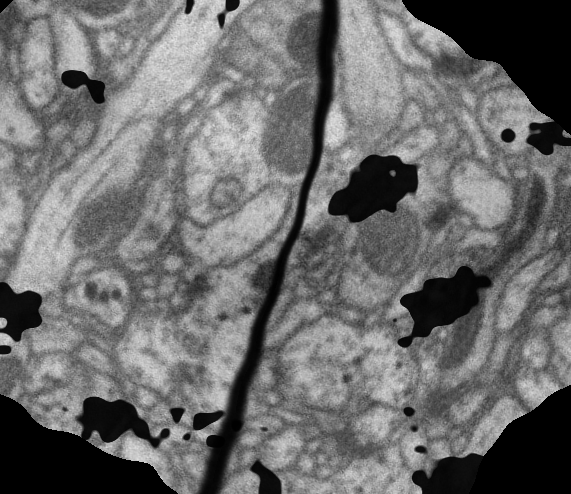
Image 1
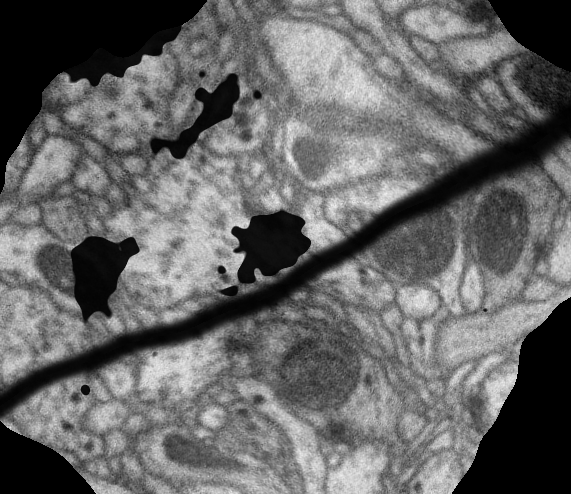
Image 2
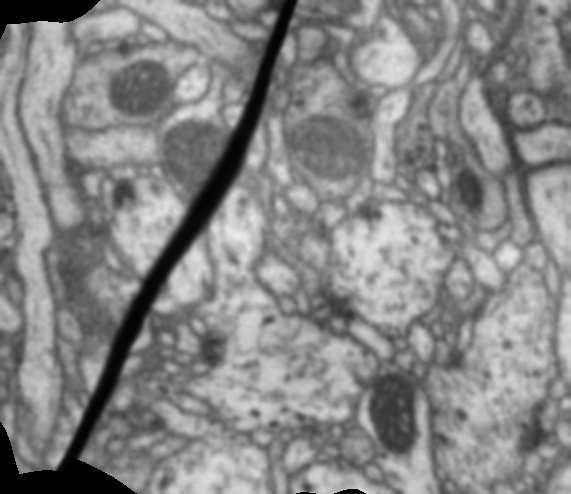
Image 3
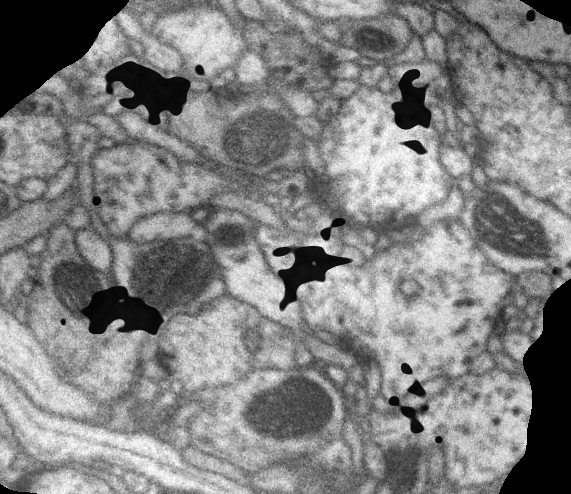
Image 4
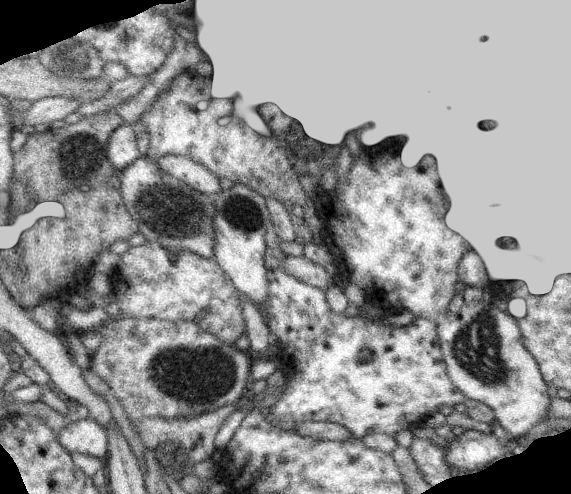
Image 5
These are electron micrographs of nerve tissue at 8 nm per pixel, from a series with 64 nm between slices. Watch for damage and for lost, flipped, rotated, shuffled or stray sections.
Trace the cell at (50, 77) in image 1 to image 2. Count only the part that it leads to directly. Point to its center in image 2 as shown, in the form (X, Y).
(433, 25)

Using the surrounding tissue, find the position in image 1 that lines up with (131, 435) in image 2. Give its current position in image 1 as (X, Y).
(434, 409)

